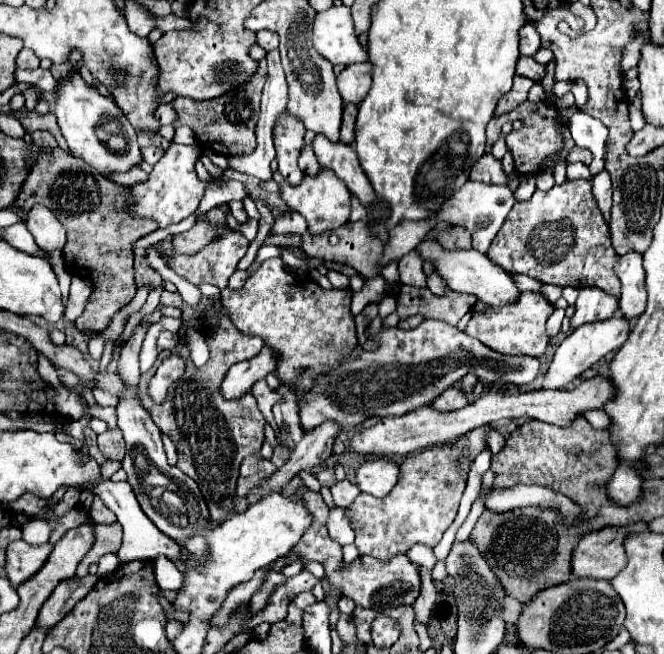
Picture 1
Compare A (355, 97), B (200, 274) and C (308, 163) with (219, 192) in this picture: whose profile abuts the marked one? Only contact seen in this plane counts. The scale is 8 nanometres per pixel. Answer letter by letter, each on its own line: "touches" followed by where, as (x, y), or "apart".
A: apart
B: touches (215, 207)
C: apart

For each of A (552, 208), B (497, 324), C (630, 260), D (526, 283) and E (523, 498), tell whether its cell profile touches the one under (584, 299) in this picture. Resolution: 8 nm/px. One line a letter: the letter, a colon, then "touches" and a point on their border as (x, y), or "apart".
A: touches (601, 290)
B: apart
C: touches (617, 305)
D: apart
E: apart

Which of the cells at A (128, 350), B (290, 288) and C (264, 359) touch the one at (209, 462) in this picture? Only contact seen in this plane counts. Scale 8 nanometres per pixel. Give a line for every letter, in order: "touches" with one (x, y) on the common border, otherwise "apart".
A: touches (198, 487)
B: touches (238, 328)
C: touches (228, 370)

